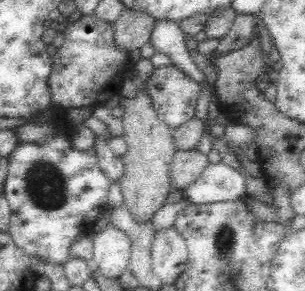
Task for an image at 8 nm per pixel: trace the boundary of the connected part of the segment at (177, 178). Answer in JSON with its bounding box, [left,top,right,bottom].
[169,148,209,189]

